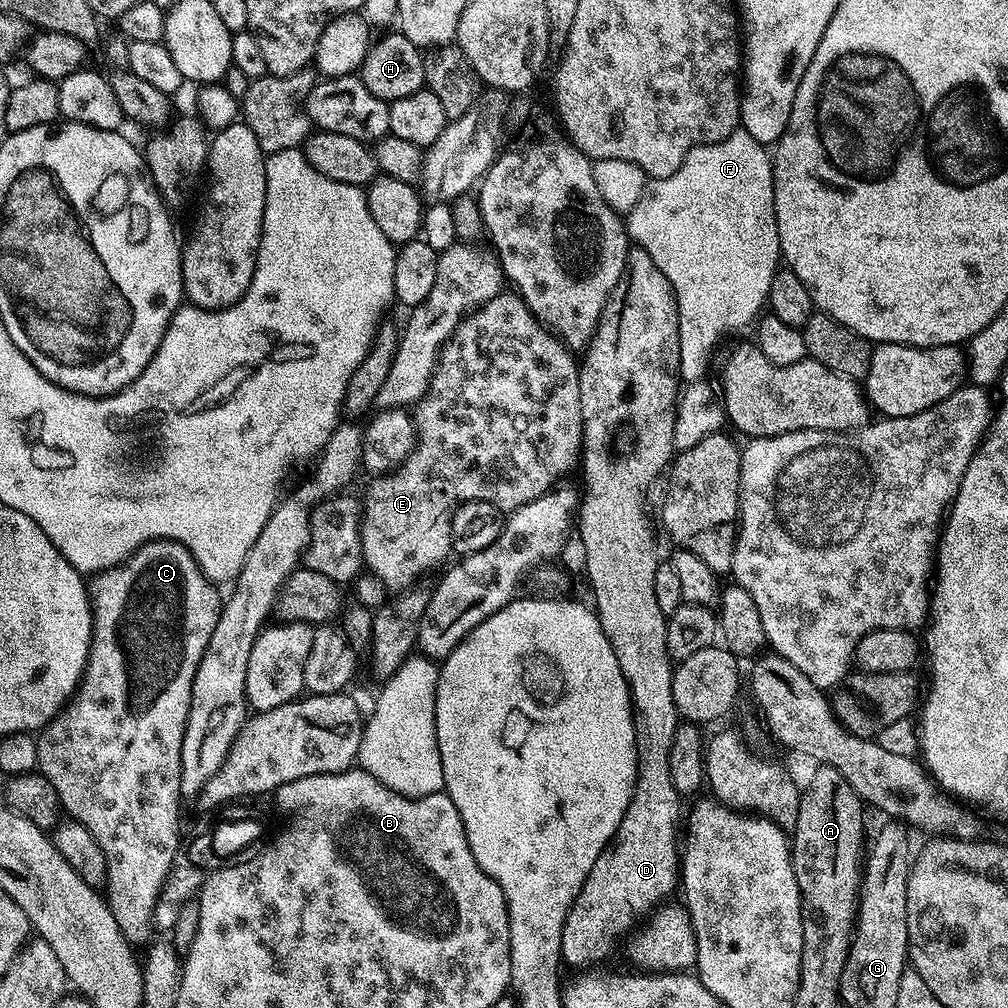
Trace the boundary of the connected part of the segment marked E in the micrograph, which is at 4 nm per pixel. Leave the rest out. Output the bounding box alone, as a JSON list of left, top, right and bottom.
[360,290,584,594]

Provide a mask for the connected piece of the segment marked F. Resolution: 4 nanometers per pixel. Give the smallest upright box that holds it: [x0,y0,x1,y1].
[626,127,782,382]

